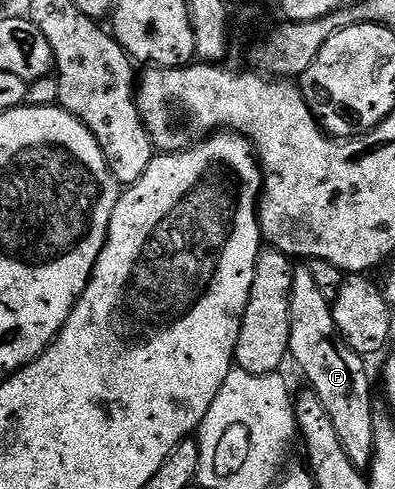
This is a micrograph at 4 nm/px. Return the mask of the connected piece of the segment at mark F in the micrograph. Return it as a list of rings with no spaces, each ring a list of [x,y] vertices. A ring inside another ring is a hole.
[[[307,265],[294,266],[291,277],[291,337],[289,338],[289,359],[297,362],[299,370],[305,374],[308,386],[323,401],[323,409],[327,409],[327,417],[331,417],[331,425],[335,425],[335,433],[339,436],[339,445],[343,445],[343,453],[347,453],[347,461],[358,469],[368,468],[373,462],[373,446],[375,445],[375,421],[378,416],[373,412],[373,383],[369,380],[369,371],[365,368],[366,360],[356,355],[343,341],[339,329],[335,325],[333,304],[323,297]]]

